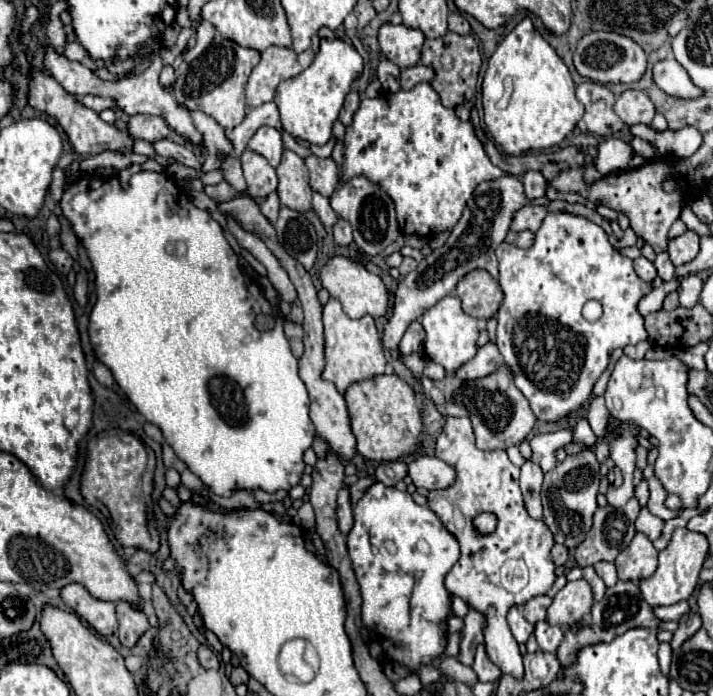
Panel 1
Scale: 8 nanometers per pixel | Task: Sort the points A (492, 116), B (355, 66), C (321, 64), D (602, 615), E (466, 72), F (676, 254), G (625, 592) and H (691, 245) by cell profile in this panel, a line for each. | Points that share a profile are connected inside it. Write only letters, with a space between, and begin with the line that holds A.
A
B C
D G
E
F H

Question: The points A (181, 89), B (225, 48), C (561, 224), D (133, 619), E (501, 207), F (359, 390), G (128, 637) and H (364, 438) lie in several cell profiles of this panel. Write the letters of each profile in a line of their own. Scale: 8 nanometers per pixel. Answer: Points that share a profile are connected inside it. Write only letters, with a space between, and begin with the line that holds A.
A B
C
D G
E
F H

